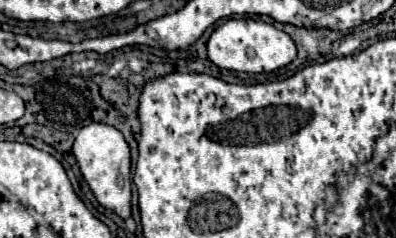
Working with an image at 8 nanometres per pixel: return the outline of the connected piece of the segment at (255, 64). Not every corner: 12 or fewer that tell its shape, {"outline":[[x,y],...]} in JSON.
{"outline":[[228,19],[208,59],[230,71],[272,73],[296,59],[270,23]]}

